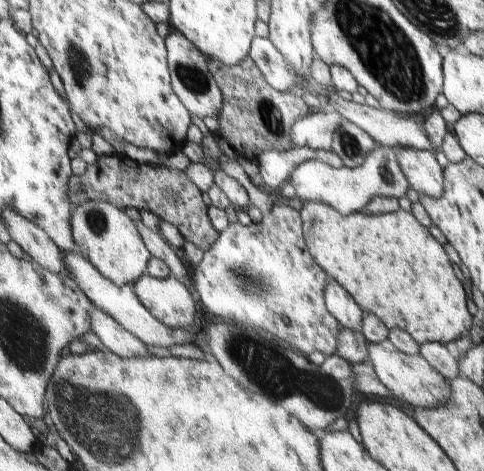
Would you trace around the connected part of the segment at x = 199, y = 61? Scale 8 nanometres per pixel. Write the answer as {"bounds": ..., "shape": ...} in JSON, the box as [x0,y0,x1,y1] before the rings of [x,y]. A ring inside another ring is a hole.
{"bounds":[165,28,225,119],"shape":[[[171,28],[165,41],[167,42],[173,88],[180,97],[180,101],[183,101],[192,115],[196,115],[200,119],[220,116],[225,107],[224,96],[216,78],[212,75],[209,66],[210,59],[186,35],[176,29]]]}

